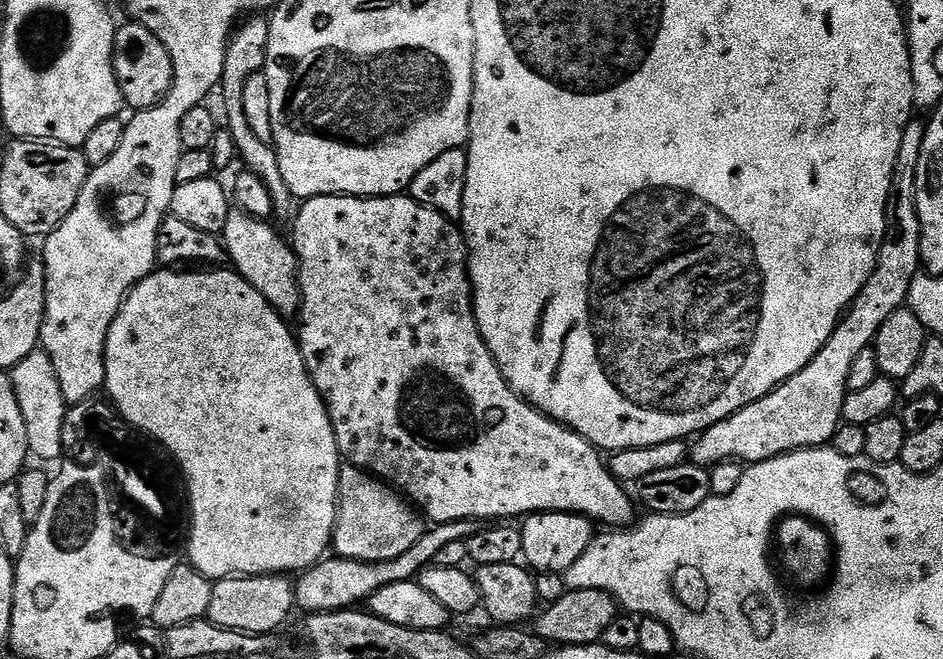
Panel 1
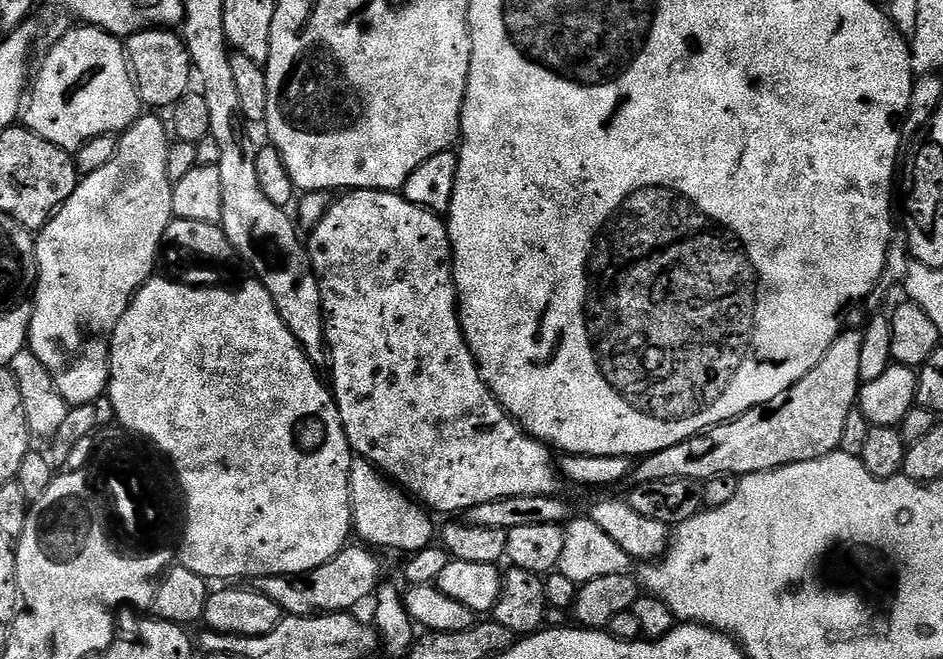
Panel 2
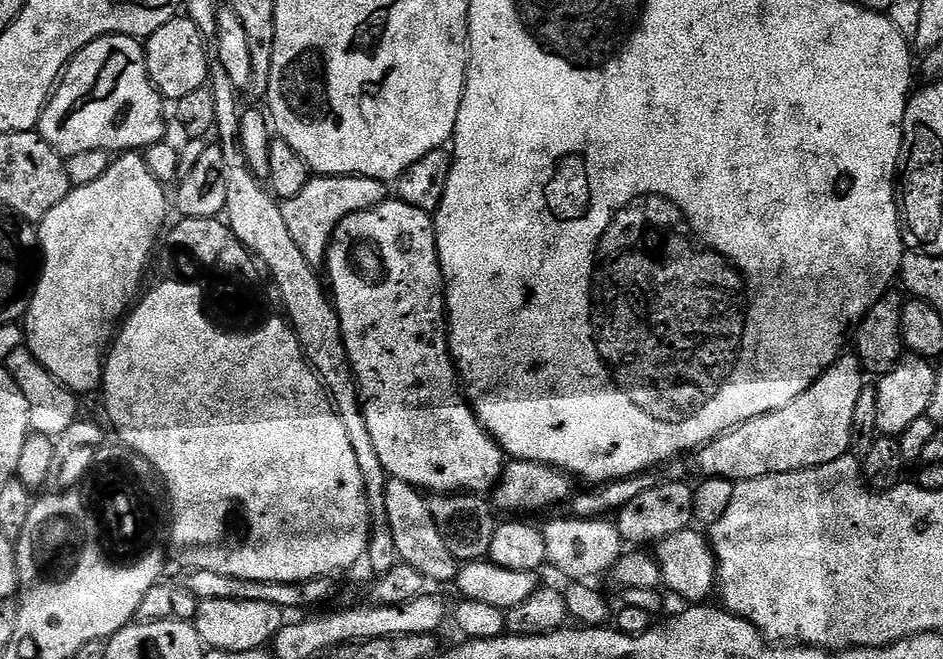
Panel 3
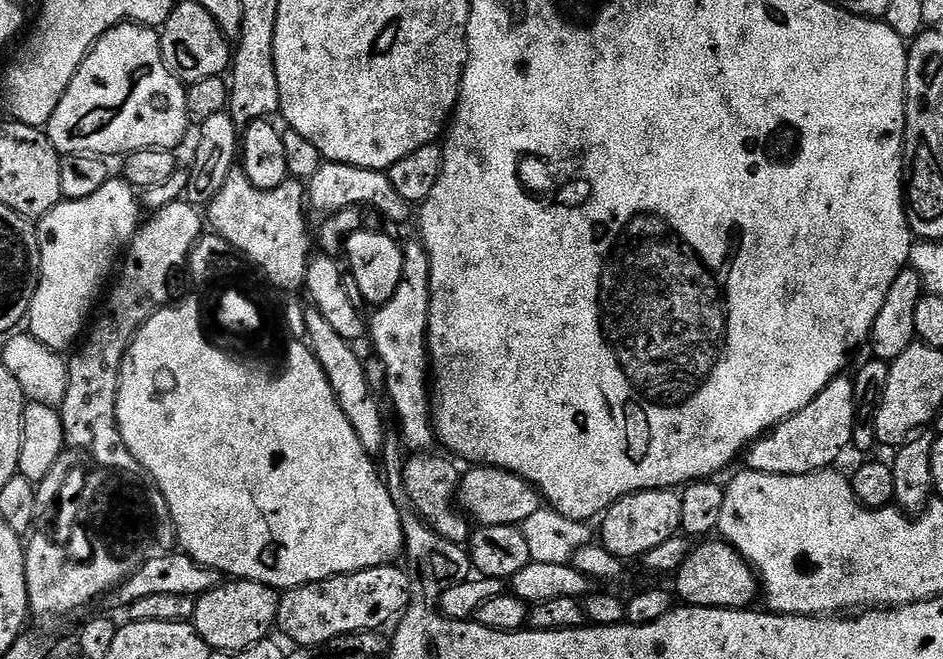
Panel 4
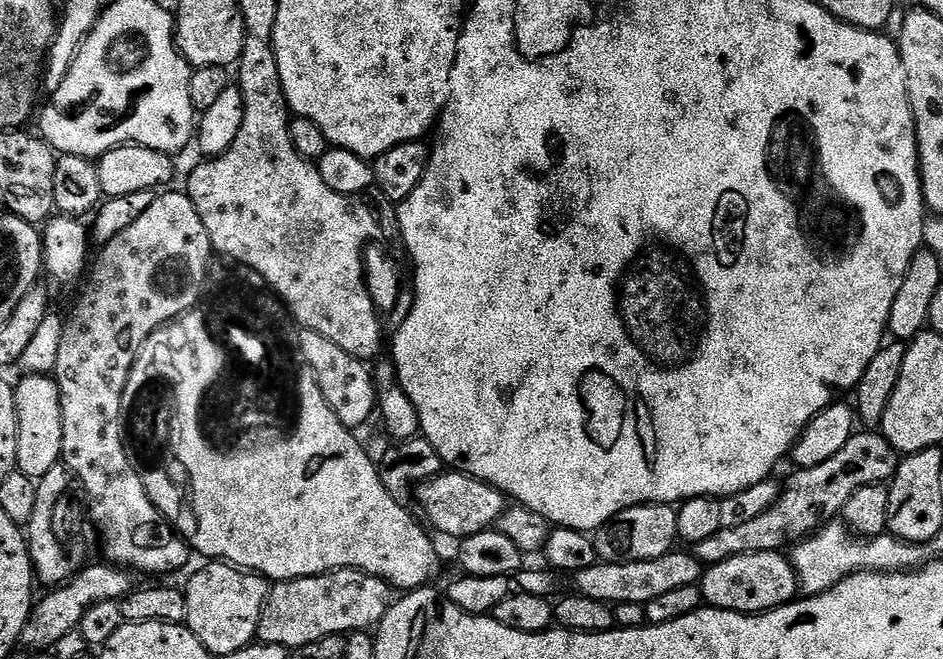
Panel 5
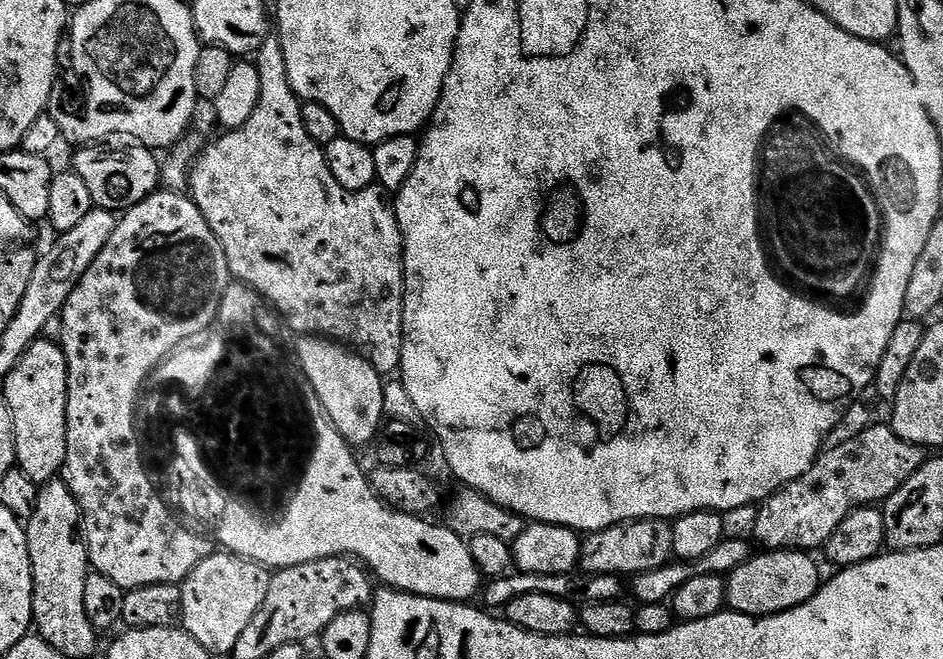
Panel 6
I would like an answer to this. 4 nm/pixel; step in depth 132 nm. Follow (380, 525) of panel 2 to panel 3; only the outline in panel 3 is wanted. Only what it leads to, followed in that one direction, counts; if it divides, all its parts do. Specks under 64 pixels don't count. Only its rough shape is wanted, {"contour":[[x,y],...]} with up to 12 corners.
{"contour":[[389,479],[384,497],[401,561],[425,581],[455,581],[425,493]]}

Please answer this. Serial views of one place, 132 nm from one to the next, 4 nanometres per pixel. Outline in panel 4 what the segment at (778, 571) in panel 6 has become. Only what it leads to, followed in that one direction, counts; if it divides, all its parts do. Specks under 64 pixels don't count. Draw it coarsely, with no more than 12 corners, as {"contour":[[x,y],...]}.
{"contour":[[723,538],[697,543],[674,574],[685,605],[747,609],[751,564]]}

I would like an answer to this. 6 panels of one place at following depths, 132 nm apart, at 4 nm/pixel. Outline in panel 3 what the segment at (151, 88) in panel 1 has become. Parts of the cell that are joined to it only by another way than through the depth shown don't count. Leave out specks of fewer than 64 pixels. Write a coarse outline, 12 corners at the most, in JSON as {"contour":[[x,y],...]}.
{"contour":[[186,14],[147,37],[165,101],[209,83],[210,48]]}

